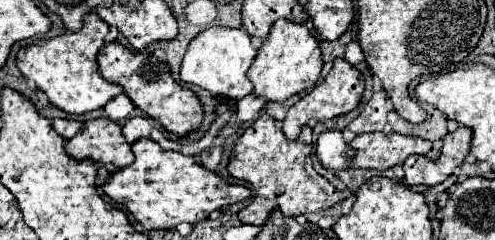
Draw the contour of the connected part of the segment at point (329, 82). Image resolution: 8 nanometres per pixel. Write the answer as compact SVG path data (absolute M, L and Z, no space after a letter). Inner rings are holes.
M337 57L333 63L333 69L329 71L329 75L325 77L323 83L315 85L307 95L303 95L289 111L287 117L283 121L283 133L287 135L287 139L297 139L301 135L303 125L315 123L315 121L327 121L339 115L345 115L349 111L353 111L365 91L365 77L361 75L359 69L355 69L353 65L349 65L345 59Z

